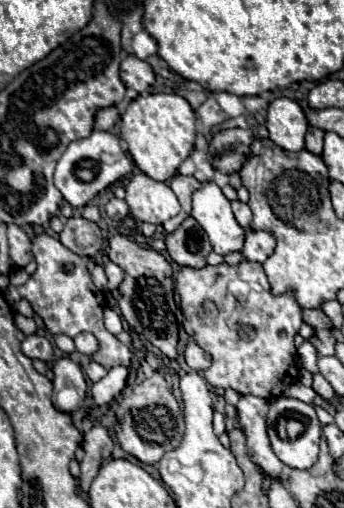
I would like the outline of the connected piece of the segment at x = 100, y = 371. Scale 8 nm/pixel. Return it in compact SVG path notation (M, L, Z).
M90 361L90 363L88 363L88 367L86 367L84 371L86 371L86 375L90 377L90 381L94 381L94 383L96 383L96 381L100 381L102 377L106 377L106 369L104 369L102 365L94 363L94 361Z

